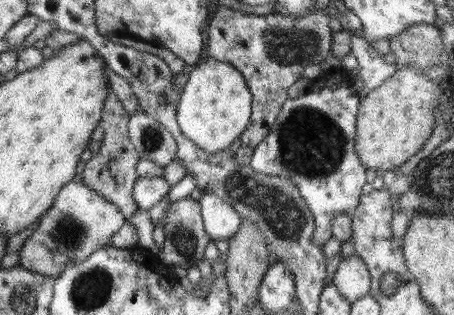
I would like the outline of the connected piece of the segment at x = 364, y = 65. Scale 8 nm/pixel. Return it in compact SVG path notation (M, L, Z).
M360 34L350 36L350 39L351 53L357 57L357 63L359 63L358 77L363 80L364 86L372 91L393 75L397 68L395 65L387 64L372 46L361 38Z

